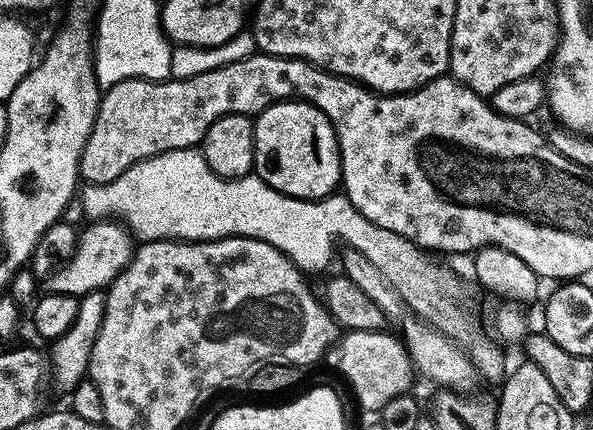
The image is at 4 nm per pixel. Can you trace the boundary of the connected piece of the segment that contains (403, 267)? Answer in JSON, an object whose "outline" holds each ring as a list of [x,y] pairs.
{"outline":[[[194,147],[192,149],[172,149],[166,153],[156,153],[153,157],[143,159],[139,163],[135,163],[127,171],[123,171],[123,175],[119,175],[119,179],[111,179],[111,183],[99,183],[98,185],[86,184],[80,190],[79,201],[81,197],[81,209],[89,216],[89,219],[116,219],[133,234],[138,242],[142,241],[217,241],[221,237],[250,237],[251,239],[259,239],[263,243],[271,243],[271,247],[275,247],[279,251],[283,251],[283,255],[287,255],[295,262],[298,269],[306,275],[312,273],[321,273],[329,265],[329,241],[333,241],[339,237],[343,243],[348,243],[355,246],[359,251],[363,251],[363,255],[367,255],[367,259],[371,259],[371,263],[375,263],[375,267],[379,267],[379,271],[383,271],[383,275],[387,275],[387,279],[395,287],[395,291],[399,291],[399,295],[406,301],[419,317],[425,318],[430,325],[434,325],[436,329],[440,329],[442,333],[446,333],[448,337],[453,338],[458,345],[462,346],[466,353],[473,361],[473,365],[477,369],[478,374],[482,378],[485,377],[489,381],[500,382],[506,376],[507,368],[505,369],[505,357],[501,354],[502,346],[496,340],[492,341],[487,334],[481,333],[481,329],[477,326],[477,321],[468,313],[467,310],[461,306],[461,285],[455,278],[449,274],[449,269],[445,265],[440,265],[436,261],[438,258],[432,252],[421,249],[414,241],[409,241],[403,235],[395,235],[391,231],[387,231],[383,227],[379,227],[375,223],[371,223],[371,219],[367,219],[360,213],[355,206],[351,203],[351,199],[346,197],[344,192],[338,191],[329,197],[324,197],[321,201],[308,201],[307,199],[295,199],[291,195],[283,195],[279,191],[275,191],[275,187],[271,187],[267,183],[263,183],[260,177],[250,175],[247,177],[239,177],[230,179],[227,177],[220,177],[215,175],[215,171],[211,171],[211,167],[207,167],[207,159],[201,154],[200,148]]]}

